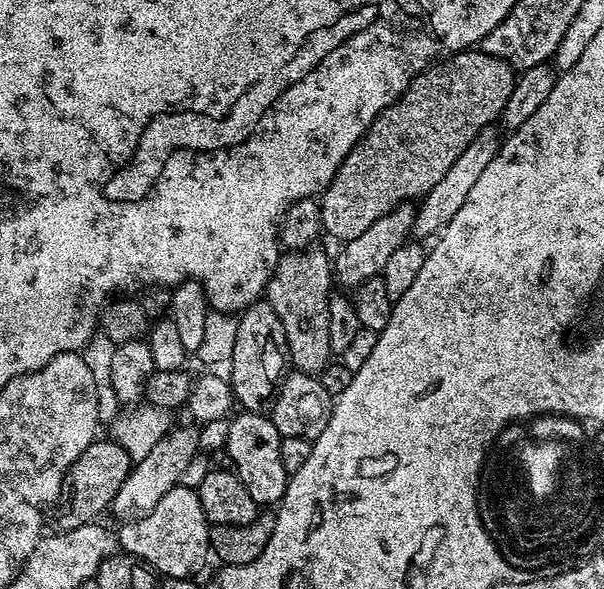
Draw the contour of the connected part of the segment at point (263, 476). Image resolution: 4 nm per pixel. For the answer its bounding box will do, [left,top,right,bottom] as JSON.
[228,411,290,506]

